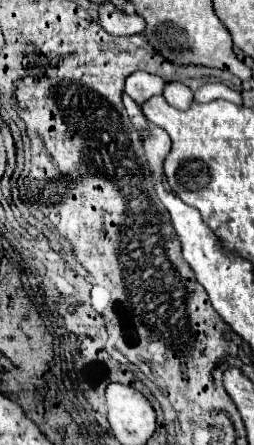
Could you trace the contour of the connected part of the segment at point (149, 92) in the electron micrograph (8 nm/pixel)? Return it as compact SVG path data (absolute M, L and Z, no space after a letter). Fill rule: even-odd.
M134 72L126 80L126 94L138 106L142 106L150 96L162 94L162 88L164 88L162 78L156 78L152 74L148 74L148 72Z

